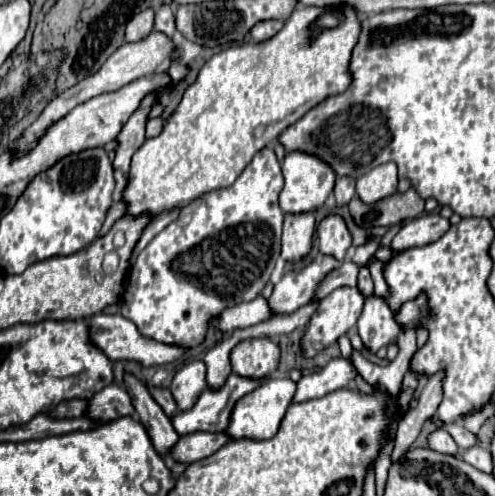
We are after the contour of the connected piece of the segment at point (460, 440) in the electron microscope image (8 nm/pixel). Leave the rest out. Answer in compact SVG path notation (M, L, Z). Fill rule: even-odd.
M433 417L432 421L450 433L460 450L466 450L465 448L476 445L476 436L461 423L444 424L436 417Z

